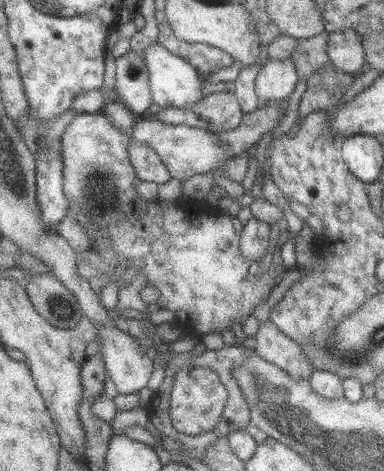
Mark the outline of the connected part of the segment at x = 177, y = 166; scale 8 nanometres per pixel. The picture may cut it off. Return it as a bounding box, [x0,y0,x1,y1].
[128,114,233,182]

